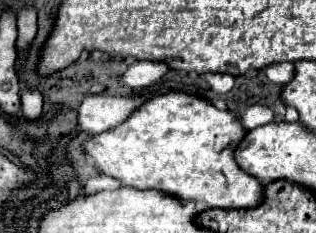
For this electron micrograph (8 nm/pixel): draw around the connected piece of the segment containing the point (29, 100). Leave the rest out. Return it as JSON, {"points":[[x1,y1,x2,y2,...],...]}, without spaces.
{"points":[[25,89,21,93,21,113,25,121,29,123,39,121,41,107,43,107,43,95,37,89]]}

